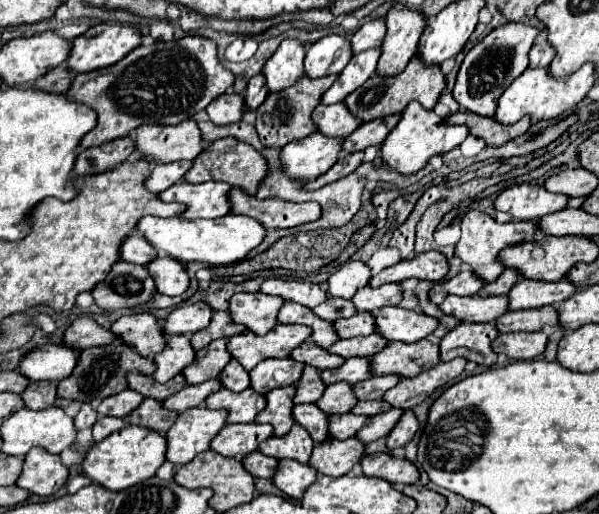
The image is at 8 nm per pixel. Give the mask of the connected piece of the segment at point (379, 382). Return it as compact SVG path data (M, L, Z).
M385 375L385 377L369 377L361 383L353 385L353 393L357 399L381 399L381 395L395 387L401 379L397 375Z

